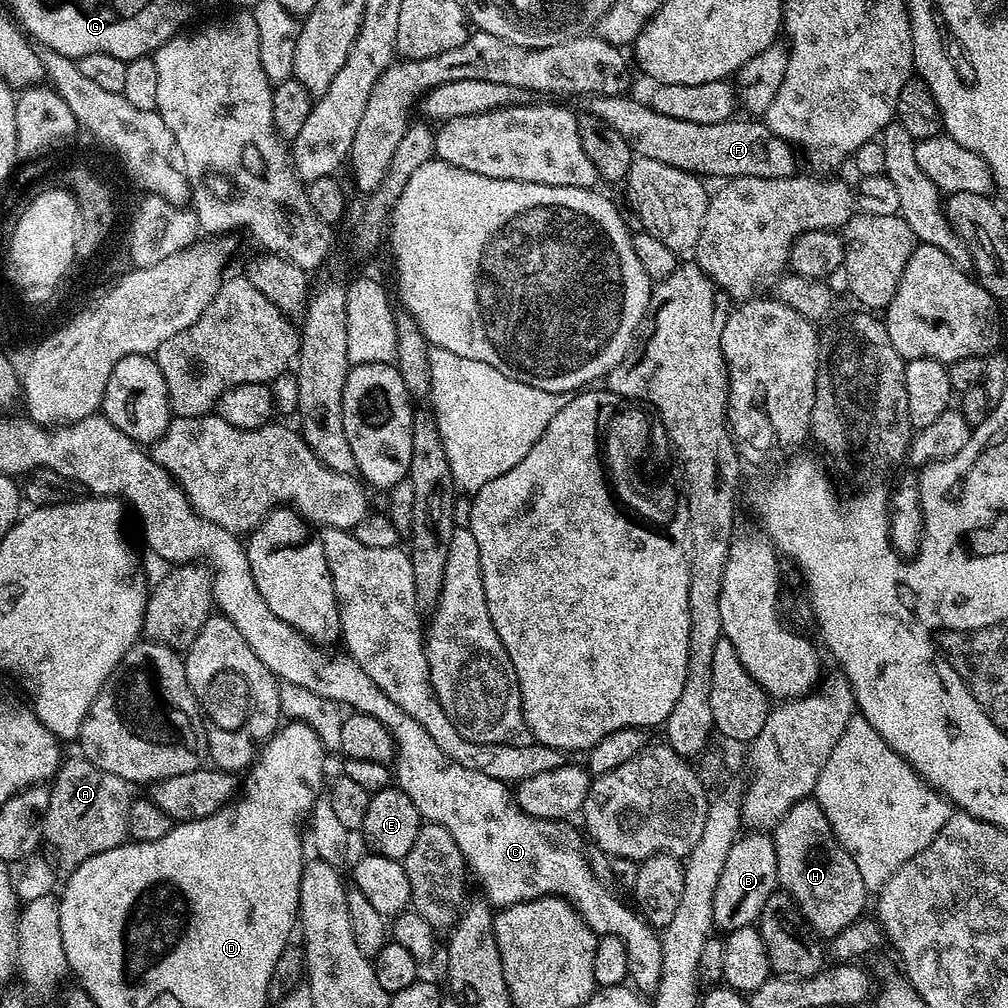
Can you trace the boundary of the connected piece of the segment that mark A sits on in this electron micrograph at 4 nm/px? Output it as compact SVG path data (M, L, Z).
M83 758L65 759L48 788L50 806L46 806L44 815L43 843L52 847L55 863L61 869L71 870L86 862L86 858L125 843L129 839L132 792L133 785L128 781L118 778L118 774L110 774L110 770L94 766L94 762Z

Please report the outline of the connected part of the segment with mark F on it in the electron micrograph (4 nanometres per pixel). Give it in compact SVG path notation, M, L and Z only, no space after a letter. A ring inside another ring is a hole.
M628 94L618 96L589 95L586 100L588 102L587 111L591 115L602 118L602 122L606 122L606 126L618 130L618 134L622 134L622 138L626 138L627 144L637 157L646 157L652 161L664 162L676 169L682 169L684 172L694 172L699 176L718 176L720 180L734 177L780 178L793 176L797 171L794 156L796 152L793 145L774 135L763 121L752 118L744 118L748 120L733 118L724 120L721 123L682 122L681 119L658 114L645 101L642 103L630 97L631 95Z

